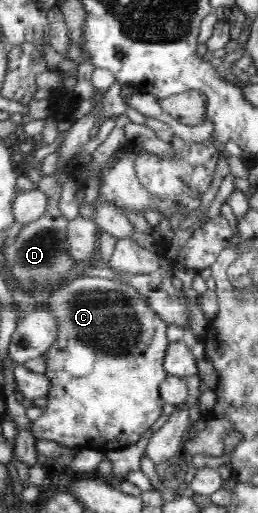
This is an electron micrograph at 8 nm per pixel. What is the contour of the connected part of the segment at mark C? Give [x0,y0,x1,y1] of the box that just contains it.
[31,275,170,454]

